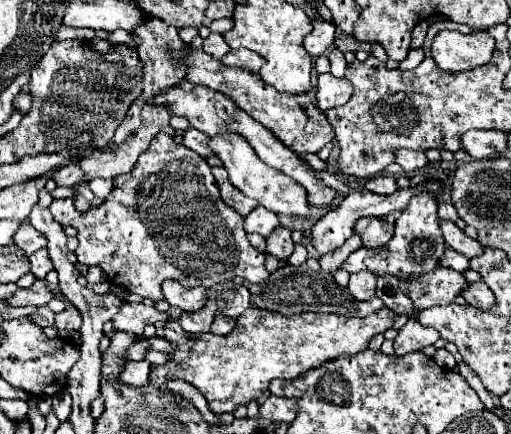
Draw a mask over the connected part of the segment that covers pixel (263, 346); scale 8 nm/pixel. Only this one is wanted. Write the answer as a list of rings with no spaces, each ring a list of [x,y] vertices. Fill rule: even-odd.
[[[246,309],[230,335],[218,337],[214,333],[196,335],[198,339],[184,339],[180,325],[171,320],[164,326],[164,337],[178,345],[174,359],[166,365],[152,367],[152,385],[166,391],[168,379],[184,379],[198,387],[214,413],[234,411],[238,405],[246,405],[250,399],[258,399],[268,389],[272,379],[300,377],[308,369],[316,369],[340,355],[356,355],[368,349],[374,335],[392,327],[396,313],[380,309],[368,317],[344,317],[344,315],[320,315],[302,313],[294,317],[278,317],[276,313],[258,313],[258,309]]]

